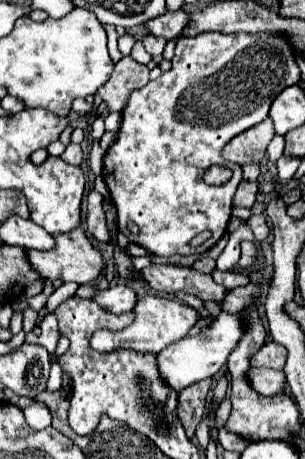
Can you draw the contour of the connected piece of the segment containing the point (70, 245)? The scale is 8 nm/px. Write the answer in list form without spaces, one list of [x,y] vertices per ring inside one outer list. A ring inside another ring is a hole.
[[[77,226],[69,234],[55,234],[53,240],[55,240],[55,246],[51,250],[25,250],[29,264],[35,272],[39,272],[47,280],[61,278],[63,282],[77,282],[77,284],[89,284],[101,276],[103,272],[101,252],[85,236],[85,230],[81,226]]]

